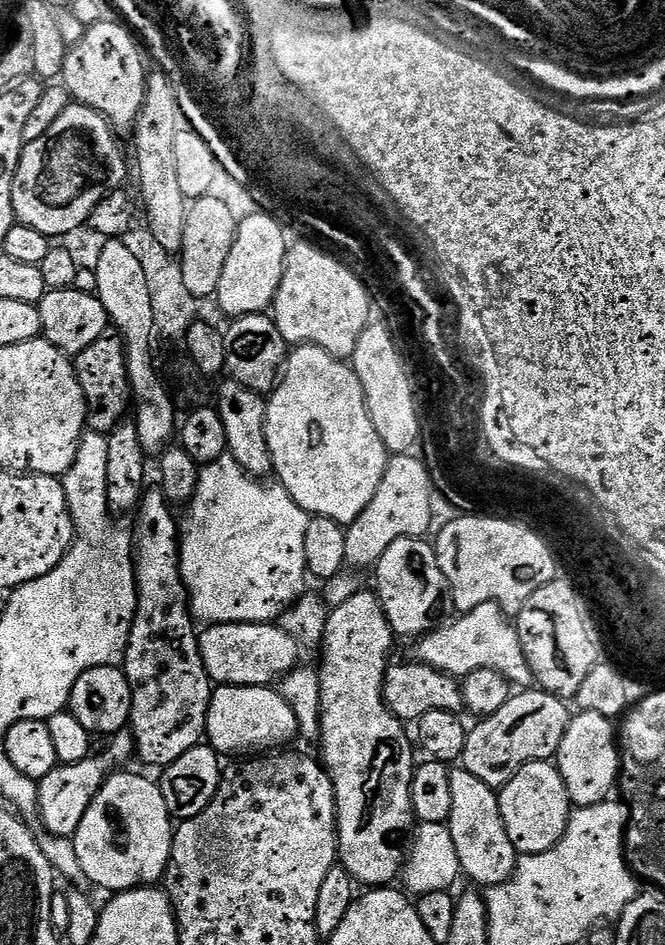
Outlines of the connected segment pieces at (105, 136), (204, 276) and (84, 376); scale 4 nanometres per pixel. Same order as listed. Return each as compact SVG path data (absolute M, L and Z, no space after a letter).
M73 102L66 110L62 110L62 115L55 120L54 126L50 126L50 130L46 130L46 134L42 134L42 138L24 145L24 153L20 155L18 170L14 174L17 221L49 238L85 227L94 206L98 206L98 202L102 202L102 198L111 192L121 191L125 187L124 179L128 176L130 160L124 157L124 148L115 135L119 136L107 118L90 106Z
M209 195L195 197L185 210L185 230L182 233L182 246L178 253L178 263L186 290L196 296L200 302L204 302L207 296L208 299L215 297L218 290L218 281L222 279L222 270L226 266L226 257L230 255L230 246L234 246L238 216L235 216L232 212L235 212L233 205Z
M105 334L94 346L86 346L74 357L76 377L84 387L88 407L87 427L93 432L107 434L125 419L130 412L130 385L128 367L124 357L124 342L112 334Z

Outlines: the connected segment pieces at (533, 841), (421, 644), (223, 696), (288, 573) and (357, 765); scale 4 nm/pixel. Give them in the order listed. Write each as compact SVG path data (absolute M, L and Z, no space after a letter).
M539 760L522 766L522 770L518 770L518 774L514 774L514 778L510 778L510 782L506 782L506 786L499 789L498 795L502 822L506 822L506 834L510 834L510 842L514 842L517 853L525 856L542 854L553 848L566 834L568 819L572 817L574 805L568 797L566 782L552 760Z
M491 600L456 619L460 620L453 624L445 623L436 631L415 641L415 659L419 663L429 664L439 672L446 672L457 678L468 676L474 670L498 670L498 674L505 676L513 685L528 686L533 683L532 667L524 657L516 625L510 622L500 605Z
M221 684L212 693L208 711L208 731L206 740L221 757L248 758L253 754L268 754L273 750L283 749L300 732L300 723L294 710L290 708L287 695L276 693L272 686L240 686L238 684Z
M228 453L201 469L199 484L188 504L188 514L180 522L183 584L188 590L193 617L201 623L271 623L277 621L277 617L298 601L306 590L306 531L311 516L278 482L268 483L248 475Z
M361 590L329 611L322 641L324 661L318 664L322 690L320 723L324 736L320 748L324 751L322 763L332 779L336 795L338 864L352 875L357 885L369 889L391 885L392 879L403 873L409 836L414 828L412 775L418 767L418 760L412 757L414 740L404 729L407 728L405 721L399 720L384 700L384 674L390 667L388 655L392 652L392 640L394 633L379 596L375 591Z

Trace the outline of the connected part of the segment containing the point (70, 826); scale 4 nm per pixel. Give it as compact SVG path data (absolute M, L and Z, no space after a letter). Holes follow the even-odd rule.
M121 730L111 737L105 752L97 751L87 756L82 762L73 764L60 764L46 778L38 782L40 797L36 803L38 816L44 819L43 831L49 836L66 836L72 838L86 814L92 799L99 794L108 777L117 771L118 766L124 766L128 759L133 759L136 751L136 739L131 731ZM100 752L100 753L99 753ZM120 764L120 765L116 765Z

